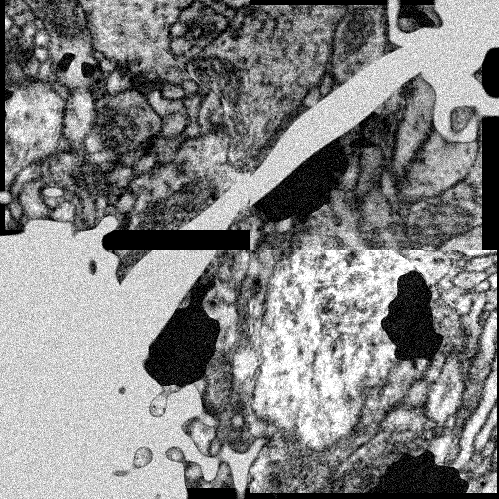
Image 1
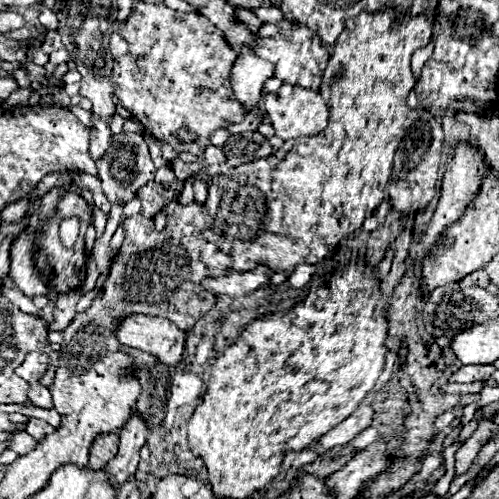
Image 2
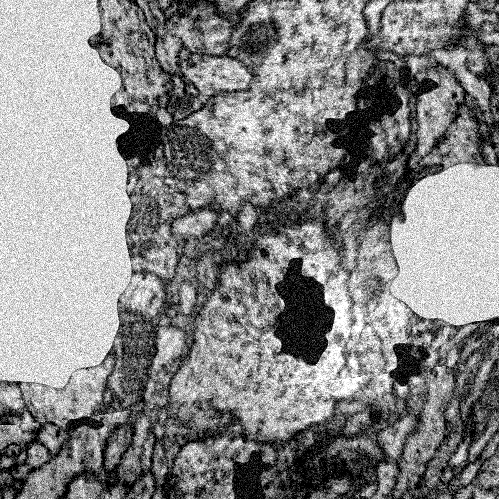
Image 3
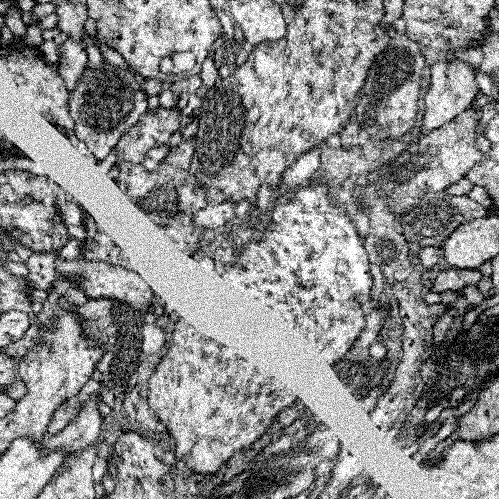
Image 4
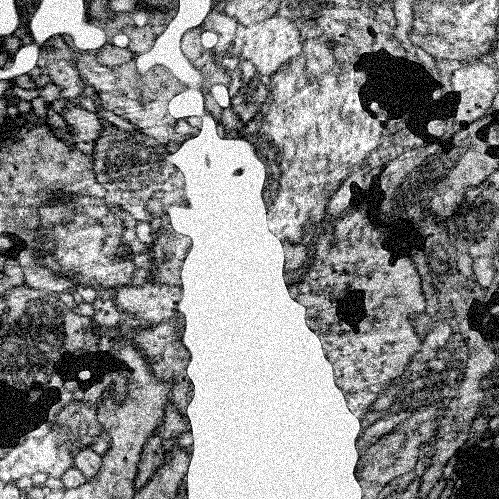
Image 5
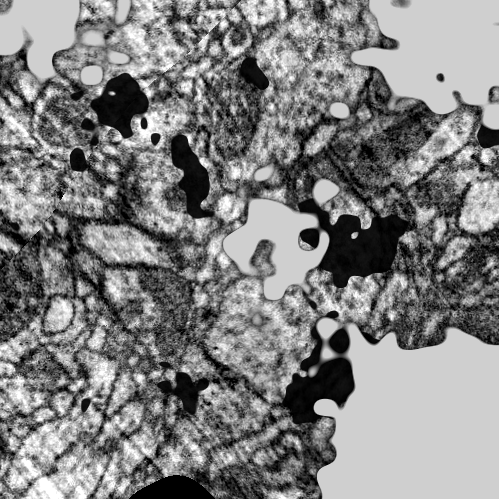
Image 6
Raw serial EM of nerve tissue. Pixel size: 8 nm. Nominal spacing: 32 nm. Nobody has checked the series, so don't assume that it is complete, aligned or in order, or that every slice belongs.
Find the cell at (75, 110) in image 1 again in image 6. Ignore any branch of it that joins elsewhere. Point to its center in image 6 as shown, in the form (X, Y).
(30, 83)

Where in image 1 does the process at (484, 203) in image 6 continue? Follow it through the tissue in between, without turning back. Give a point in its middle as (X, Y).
(469, 248)

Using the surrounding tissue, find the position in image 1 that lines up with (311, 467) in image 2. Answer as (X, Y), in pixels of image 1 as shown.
(399, 405)

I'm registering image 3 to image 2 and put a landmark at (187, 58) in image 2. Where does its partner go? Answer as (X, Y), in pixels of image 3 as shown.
(127, 42)

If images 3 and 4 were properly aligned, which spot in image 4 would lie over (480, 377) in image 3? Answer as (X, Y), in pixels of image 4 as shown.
(457, 339)

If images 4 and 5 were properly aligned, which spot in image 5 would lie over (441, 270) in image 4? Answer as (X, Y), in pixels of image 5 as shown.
(498, 285)

